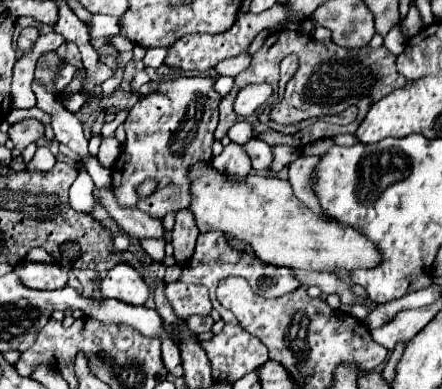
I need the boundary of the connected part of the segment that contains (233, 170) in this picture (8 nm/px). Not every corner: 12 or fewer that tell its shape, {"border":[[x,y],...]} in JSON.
{"border":[[229,143],[211,165],[237,181],[249,173],[249,157]]}

